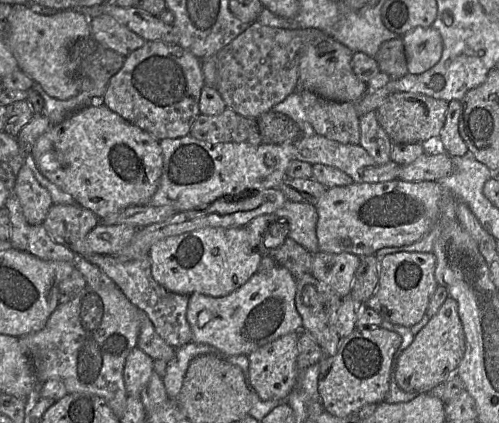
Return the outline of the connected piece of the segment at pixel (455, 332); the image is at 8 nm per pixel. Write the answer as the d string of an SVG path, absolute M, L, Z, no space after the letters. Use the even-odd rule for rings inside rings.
M448 296L439 311L430 318L400 355L396 368L396 382L406 392L429 392L456 373L464 353L465 334L458 314L458 303Z

